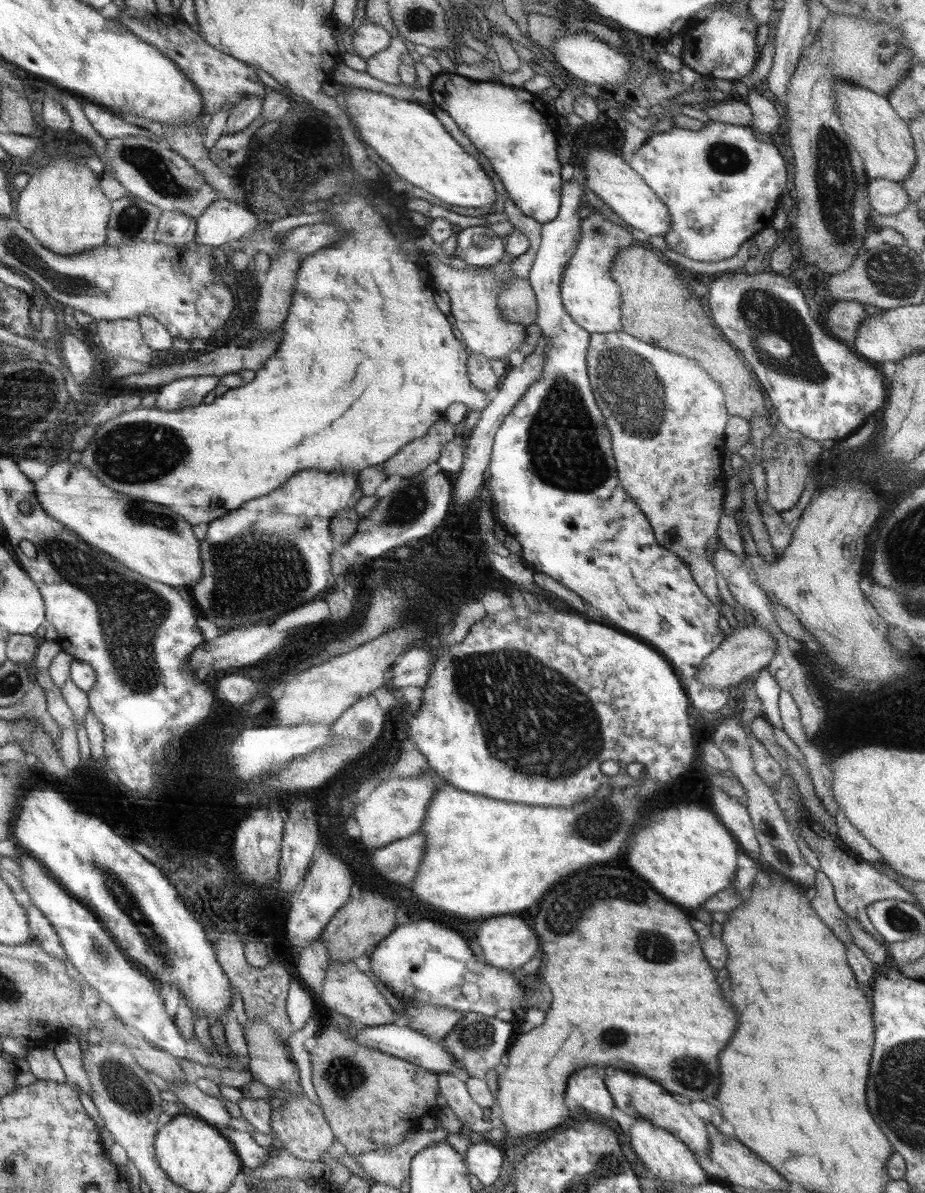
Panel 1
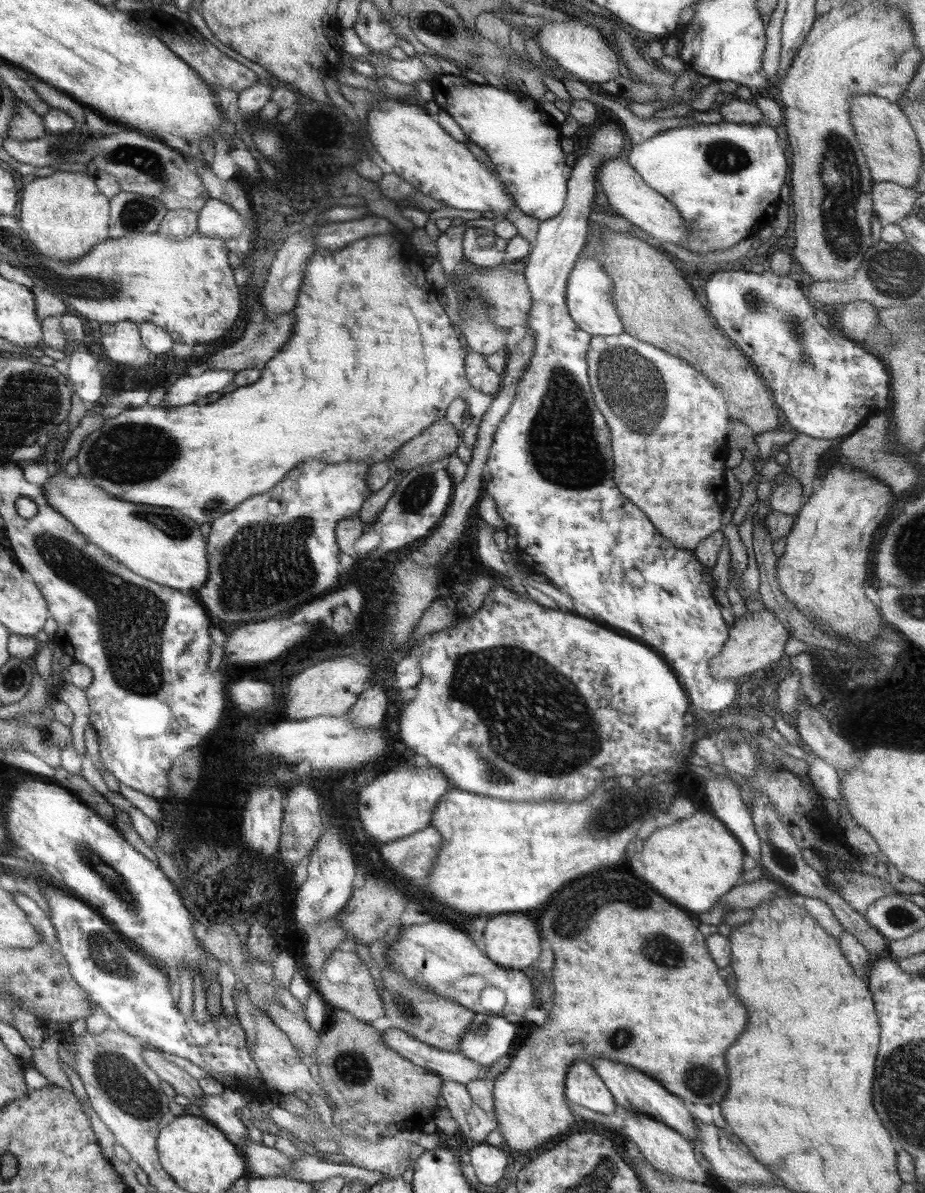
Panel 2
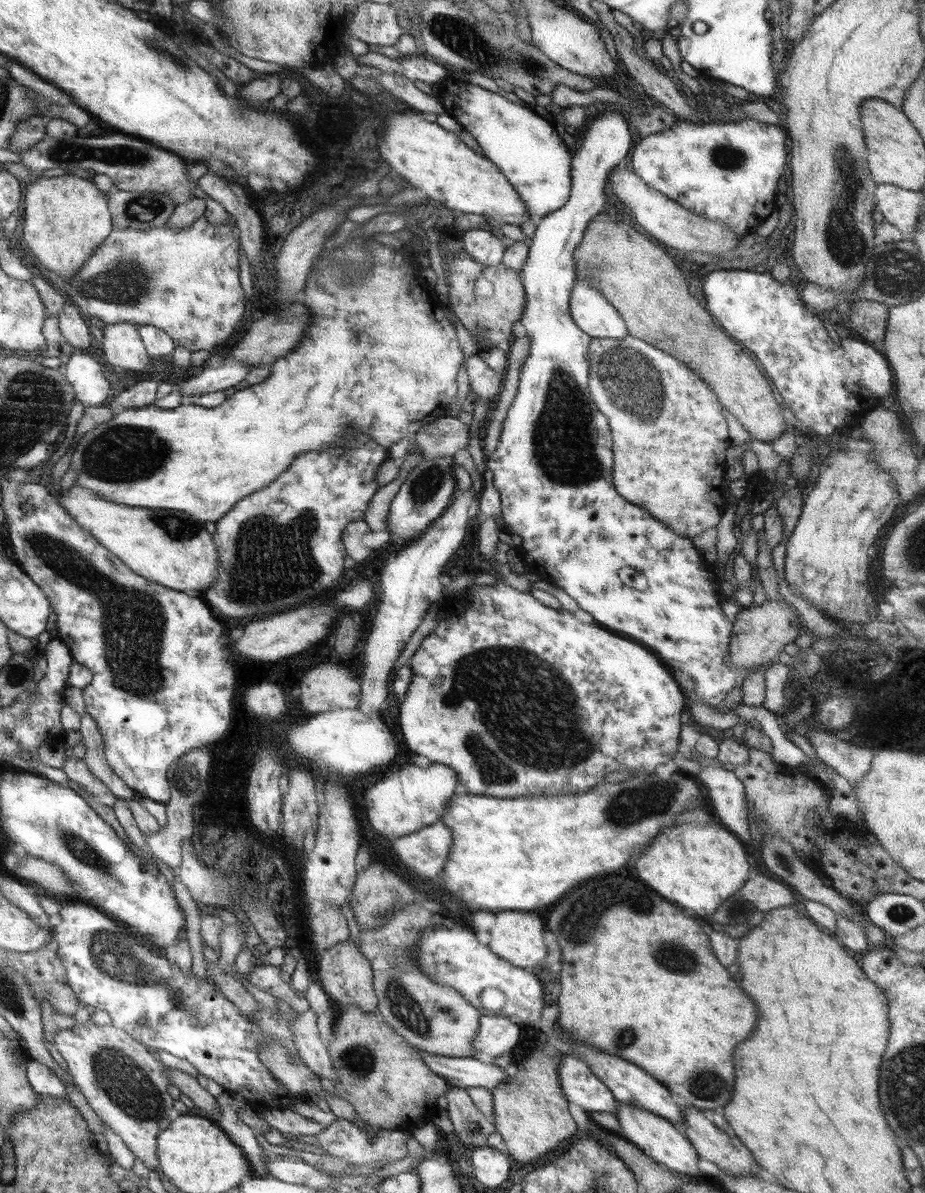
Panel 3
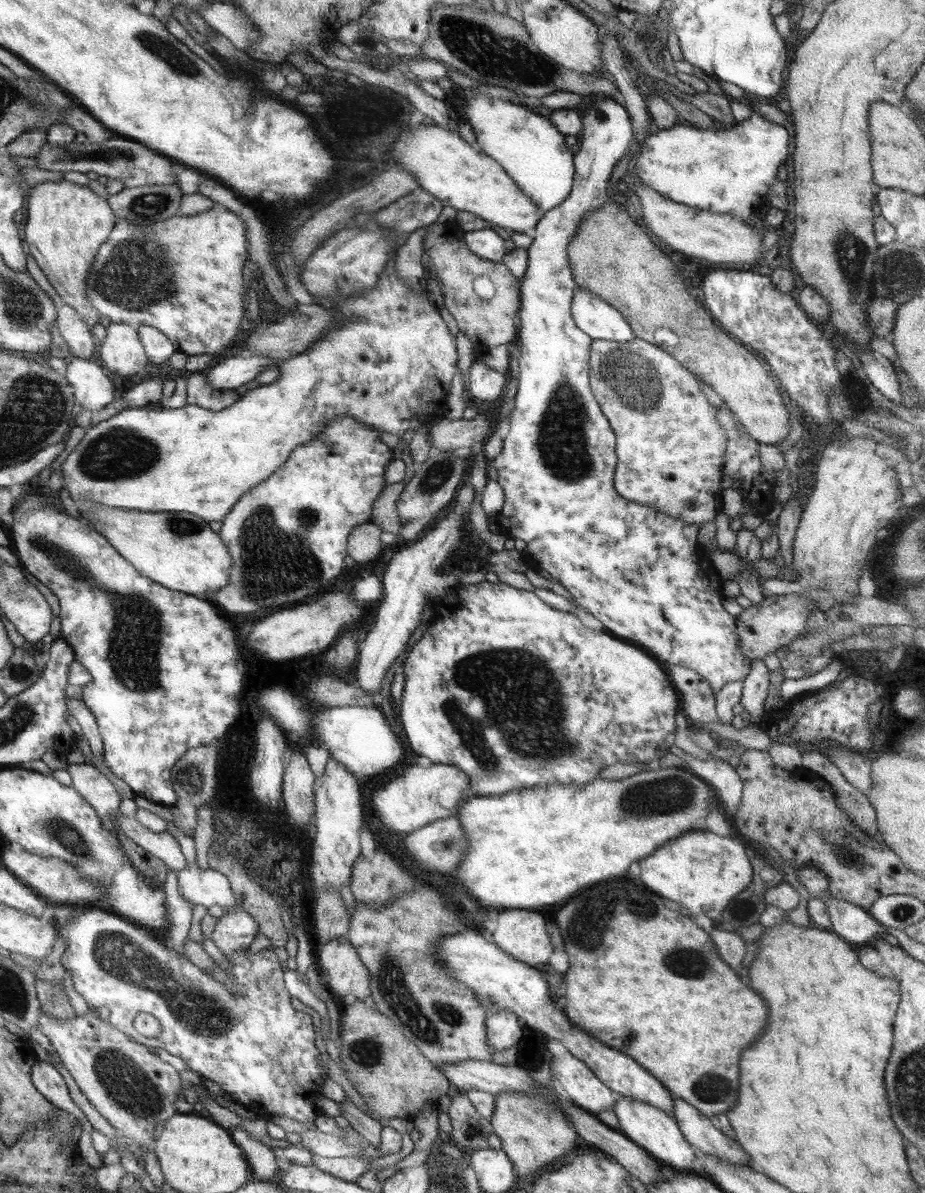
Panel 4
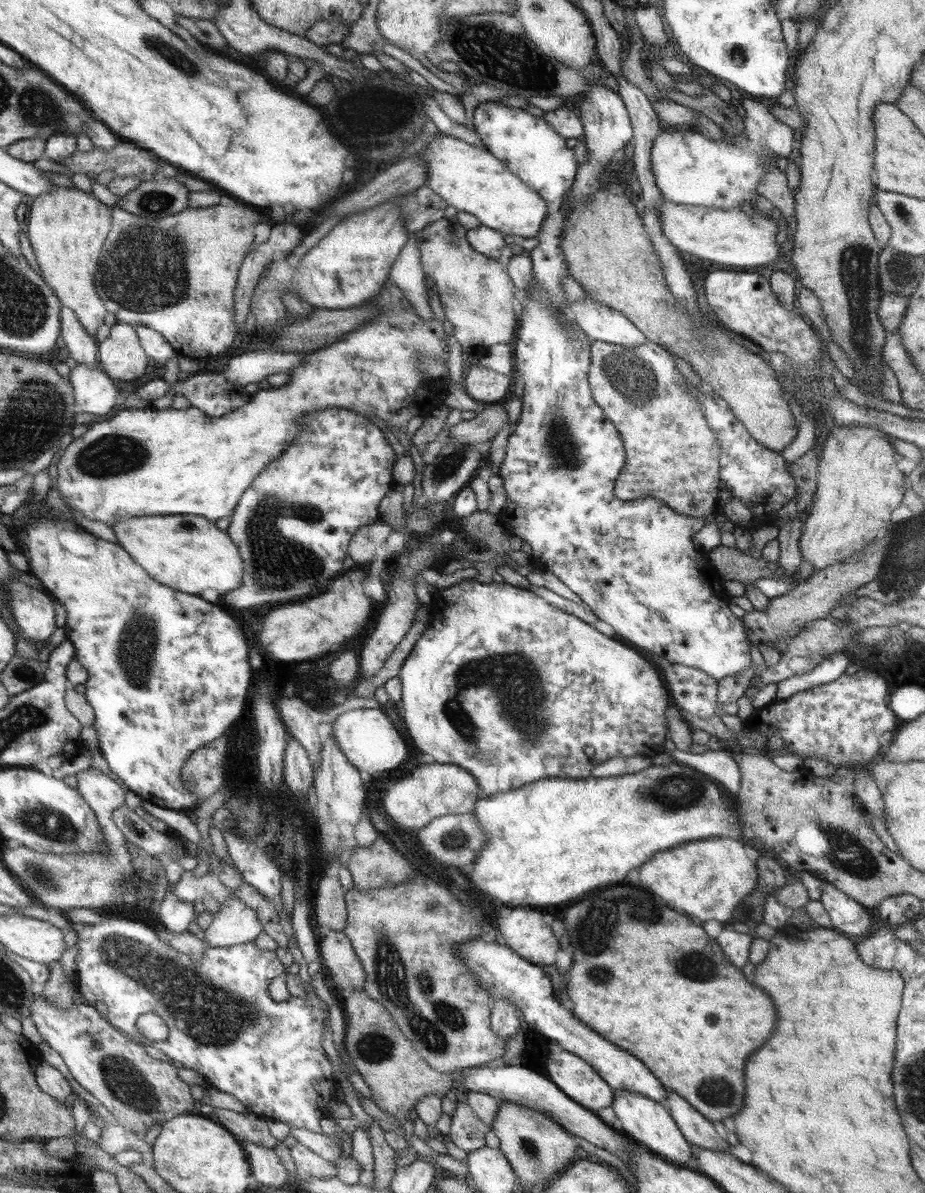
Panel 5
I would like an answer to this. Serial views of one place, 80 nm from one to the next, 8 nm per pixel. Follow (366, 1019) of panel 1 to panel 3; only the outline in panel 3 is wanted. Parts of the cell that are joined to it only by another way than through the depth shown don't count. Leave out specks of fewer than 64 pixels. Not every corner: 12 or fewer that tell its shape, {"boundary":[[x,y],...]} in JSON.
{"boundary":[[353,941],[321,953],[316,982],[334,1002],[377,1014],[371,962]]}

